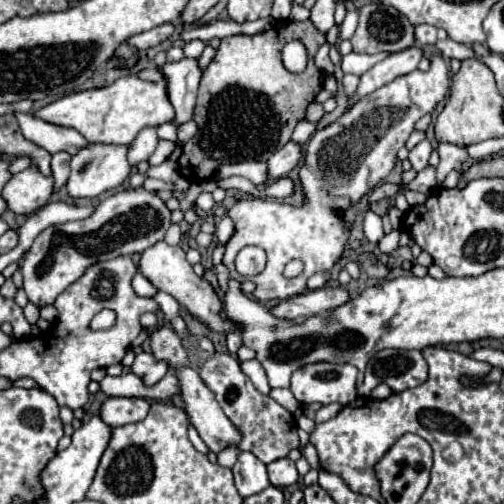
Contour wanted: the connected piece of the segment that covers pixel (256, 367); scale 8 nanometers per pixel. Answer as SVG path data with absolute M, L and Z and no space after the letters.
M256 359L240 361L240 369L242 369L242 373L246 373L246 377L250 377L250 381L254 383L254 387L260 393L270 393L270 385L268 385L268 379L266 379L266 371L264 371L264 367Z

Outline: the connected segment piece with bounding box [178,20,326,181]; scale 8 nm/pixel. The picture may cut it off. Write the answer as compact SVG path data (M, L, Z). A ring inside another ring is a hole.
M310 20L286 21L285 24L252 37L236 35L222 39L214 59L202 73L194 109L198 131L182 147L182 155L178 159L184 179L206 181L214 177L218 165L266 161L290 141L296 123L304 119L306 107L322 89L324 75L314 65L314 55L320 45L326 43L326 35L320 33ZM292 39L302 41L308 49L308 67L298 75L286 71L280 59L282 45Z

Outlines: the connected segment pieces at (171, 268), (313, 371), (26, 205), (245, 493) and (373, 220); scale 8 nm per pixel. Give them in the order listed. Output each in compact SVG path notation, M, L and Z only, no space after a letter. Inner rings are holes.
M158 241L154 243L152 247L144 249L142 251L142 257L140 257L140 263L138 263L138 271L158 289L158 291L164 291L168 295L172 295L180 305L184 305L194 317L198 317L206 327L210 327L212 331L218 331L218 333L228 333L234 329L234 323L230 323L230 319L222 317L220 315L220 309L222 309L222 303L218 299L218 295L214 293L212 285L208 281L204 281L202 277L198 277L194 271L192 271L192 265L186 261L186 255L180 247L172 247L164 241Z
M312 363L310 367L294 371L290 391L300 405L348 405L356 399L356 377L358 369L350 363Z
M28 167L22 173L16 173L2 191L8 209L24 215L30 215L44 207L50 201L52 193L54 177L42 175L36 167Z
M242 451L238 455L238 461L234 463L232 473L234 473L236 489L242 497L250 497L250 495L260 493L266 487L270 487L266 465L258 457L250 455L248 451Z
M368 211L366 217L364 217L364 235L370 243L378 243L382 237L384 237L384 229L382 229L382 219Z

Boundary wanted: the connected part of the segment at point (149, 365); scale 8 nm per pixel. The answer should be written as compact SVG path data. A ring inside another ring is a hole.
M150 353L136 355L136 361L132 365L132 373L136 373L148 387L156 385L166 375L166 371L168 371L166 361L154 359L154 355L150 355Z

